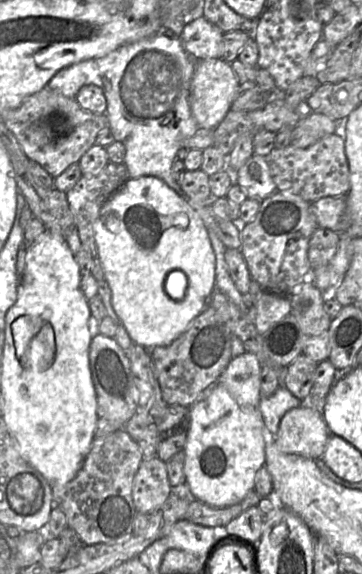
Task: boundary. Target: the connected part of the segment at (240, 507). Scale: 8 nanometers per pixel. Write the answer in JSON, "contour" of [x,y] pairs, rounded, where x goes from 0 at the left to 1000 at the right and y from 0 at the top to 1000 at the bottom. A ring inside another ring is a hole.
{"contour":[[[702,852],[669,873],[627,883],[594,883],[536,871],[525,876],[508,906],[572,918],[624,916],[688,883],[713,880],[721,869]]]}

